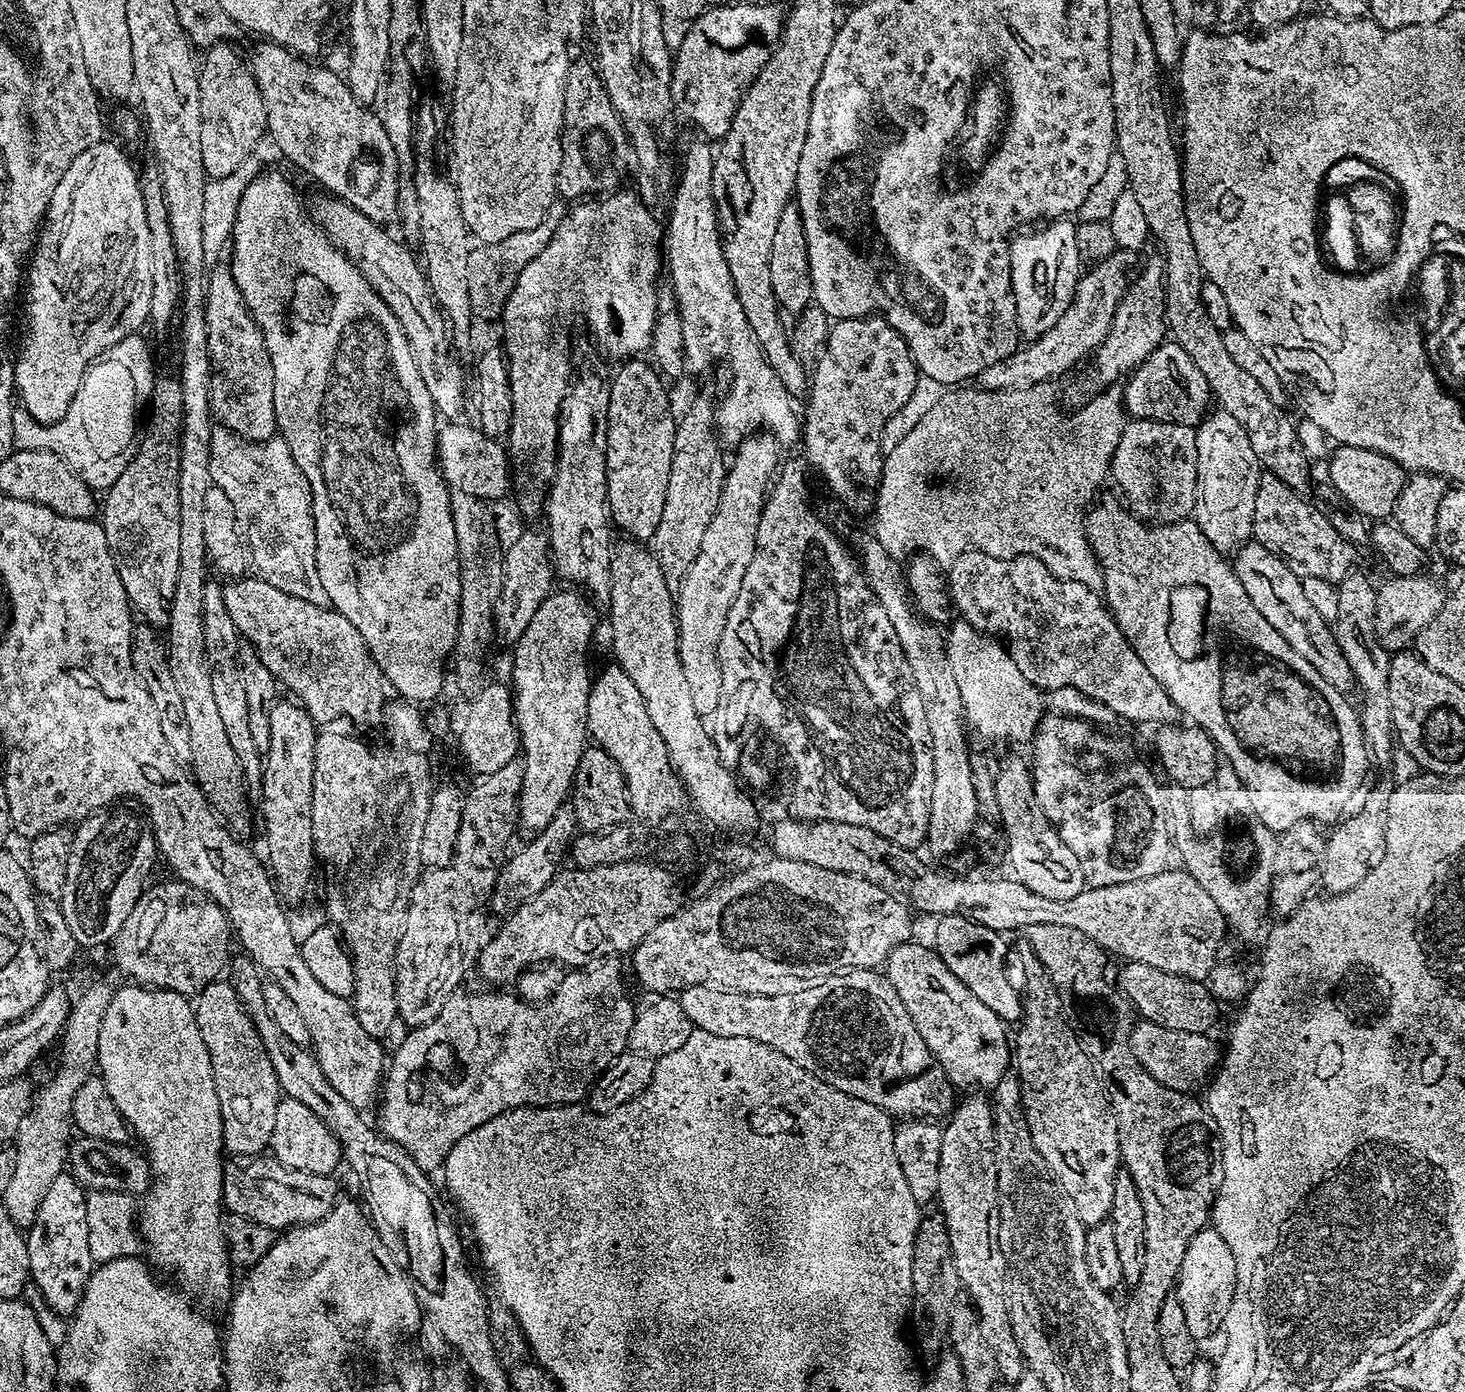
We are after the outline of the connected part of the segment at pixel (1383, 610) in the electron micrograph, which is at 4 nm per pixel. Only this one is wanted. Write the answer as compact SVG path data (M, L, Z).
M1429 574L1389 577L1377 587L1375 600L1375 632L1380 645L1389 652L1409 647L1418 633L1438 616L1444 605L1447 591Z

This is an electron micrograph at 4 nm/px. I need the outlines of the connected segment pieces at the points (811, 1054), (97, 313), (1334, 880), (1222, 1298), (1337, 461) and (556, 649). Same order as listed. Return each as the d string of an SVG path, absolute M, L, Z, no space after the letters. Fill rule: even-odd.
M850 968L838 976L827 976L819 983L818 992L824 994L824 1002L794 1008L796 1012L792 1012L790 1018L798 1026L796 1030L774 1030L774 996L749 996L745 992L730 992L710 988L706 984L695 984L683 989L678 999L693 1029L718 1034L718 1038L754 1038L754 1042L762 1042L778 1050L786 1059L796 1062L800 1072L814 1074L814 1078L834 1086L834 1090L842 1090L842 1094L850 1094L850 1098L870 1102L873 1109L896 1118L947 1117L954 1107L954 1085L943 1074L920 1076L928 1067L933 1067L934 1061L926 1042L922 1042L922 1034L918 1034L906 1006L902 1006L902 998L898 998L887 975L871 968Z
M105 138L99 140L94 146L90 146L90 150L82 150L82 154L78 154L78 158L74 158L74 162L70 162L70 170L66 170L66 174L62 174L62 182L58 182L58 190L54 190L54 198L50 198L50 206L48 207L48 215L44 217L42 221L42 227L38 232L38 239L34 244L34 251L30 256L30 263L26 268L26 296L28 292L28 337L24 340L24 349L19 349L18 355L15 357L14 363L16 365L16 386L14 389L15 395L22 403L23 411L27 412L29 417L33 420L37 420L39 424L53 424L58 422L62 416L65 416L68 412L70 402L74 398L74 394L80 388L80 380L84 377L85 370L88 369L89 364L93 360L104 355L104 352L110 346L114 346L118 342L122 342L122 338L139 333L140 327L145 327L148 324L148 314L150 312L150 294L152 293L152 267L150 261L152 259L152 243L148 241L150 238L150 230L144 224L144 207L142 206L142 190L140 189L140 176L138 172L132 169L132 164L128 161L127 156L120 150L119 143L111 144L111 139Z
M1380 788L1374 789L1372 797L1365 802L1361 812L1356 812L1353 816L1345 815L1327 833L1326 860L1323 863L1320 878L1320 884L1325 888L1323 890L1325 893L1339 894L1354 890L1354 886L1358 886L1358 882L1366 878L1366 874L1376 863L1386 844L1385 800L1386 792Z
M1211 1226L1194 1234L1190 1246L1186 1246L1186 1258L1182 1258L1180 1278L1176 1281L1174 1289L1174 1295L1180 1299L1182 1314L1186 1314L1186 1326L1190 1326L1190 1334L1194 1334L1197 1338L1204 1338L1211 1332L1219 1333L1226 1314L1230 1310L1230 1302L1234 1298L1235 1289L1236 1259L1234 1254L1230 1254L1230 1246L1226 1246L1226 1238L1222 1238L1222 1234L1218 1234Z
M1345 444L1339 445L1331 453L1331 460L1336 467L1336 492L1344 496L1345 502L1354 511L1369 516L1369 521L1372 522L1384 522L1393 515L1395 503L1398 502L1398 496L1402 493L1406 481L1404 467L1381 452Z
M553 590L548 593L548 597L534 610L534 618L530 618L530 626L522 630L520 635L515 637L514 644L516 649L512 652L512 680L510 679L510 693L512 695L512 715L515 717L516 732L520 736L520 752L522 753L522 763L524 766L524 777L520 787L520 803L518 805L518 824L531 830L547 828L552 824L551 820L555 818L556 811L560 808L560 803L569 799L573 783L576 779L578 762L582 758L586 747L586 710L588 709L588 689L590 687L590 672L588 676L588 647L592 644L592 616L588 613L588 608L584 605L584 600L579 596L579 591L568 590L572 592L559 592Z

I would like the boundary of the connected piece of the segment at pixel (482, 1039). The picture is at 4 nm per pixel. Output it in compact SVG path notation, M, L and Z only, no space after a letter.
M616 958L603 959L593 963L589 967L577 967L575 970L565 971L562 984L548 999L540 1003L531 1003L508 990L488 990L492 992L464 992L457 990L446 998L442 1010L430 1022L411 1029L407 1033L405 1041L391 1053L383 1073L382 1087L379 1089L378 1107L380 1106L380 1124L378 1128L384 1136L392 1140L398 1146L404 1148L406 1154L422 1169L439 1169L444 1160L450 1154L450 1150L470 1130L478 1130L490 1118L494 1118L503 1112L509 1112L512 1108L547 1108L549 1106L576 1106L588 1095L588 1089L592 1087L594 1078L609 1068L624 1052L629 1051L628 1039L632 1033L634 1020L638 1013L638 1004L632 1001L628 988L624 985L624 972L620 969L620 960Z

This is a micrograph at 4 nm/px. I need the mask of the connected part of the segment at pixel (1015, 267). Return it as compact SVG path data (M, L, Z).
M1061 218L1045 223L1041 232L1021 231L1013 235L1008 245L1012 293L1020 334L1025 341L1031 342L1046 334L1076 296L1076 283L1082 275L1082 257L1076 241L1076 224L1070 221Z

